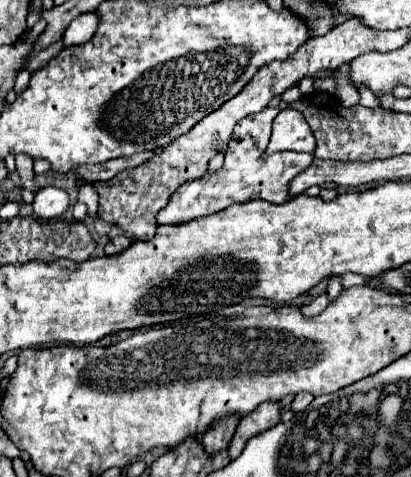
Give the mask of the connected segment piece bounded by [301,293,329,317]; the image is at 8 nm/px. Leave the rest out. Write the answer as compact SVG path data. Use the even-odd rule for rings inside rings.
M325 293L317 297L310 304L303 306L301 308L301 312L305 315L305 317L314 317L321 313L328 304L328 296L327 293Z

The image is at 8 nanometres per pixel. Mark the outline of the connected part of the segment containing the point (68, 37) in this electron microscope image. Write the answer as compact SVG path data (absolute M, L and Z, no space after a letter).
M95 13L79 15L65 29L65 33L63 33L63 45L65 47L73 47L73 45L79 45L79 43L87 43L93 37L95 29L97 29L97 17L95 17Z

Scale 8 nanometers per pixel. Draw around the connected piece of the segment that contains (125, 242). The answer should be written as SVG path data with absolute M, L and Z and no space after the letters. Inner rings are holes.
M119 235L119 237L111 239L111 241L105 245L105 255L117 255L117 253L125 251L129 245L131 245L131 239L127 239L125 235Z

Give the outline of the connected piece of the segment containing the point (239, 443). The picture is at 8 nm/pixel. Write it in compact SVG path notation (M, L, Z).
M269 401L267 405L259 405L259 409L255 409L253 413L249 413L247 417L243 417L239 421L237 431L235 431L235 435L231 439L231 445L227 449L229 457L237 459L251 437L271 429L277 423L279 423L279 403Z

